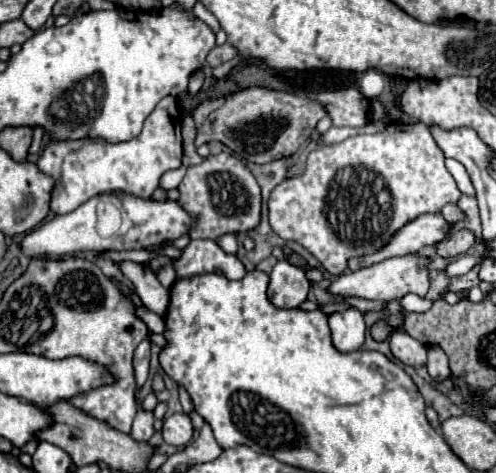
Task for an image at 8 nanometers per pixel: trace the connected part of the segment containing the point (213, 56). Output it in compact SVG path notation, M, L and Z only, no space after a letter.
M223 44L219 48L213 48L209 54L207 54L207 64L209 66L217 66L221 62L227 62L229 58L233 58L237 54L237 50L233 50L233 46L229 44Z

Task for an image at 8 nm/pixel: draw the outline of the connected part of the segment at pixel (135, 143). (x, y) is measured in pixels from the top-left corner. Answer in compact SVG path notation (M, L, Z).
M173 96L163 98L147 116L141 134L129 142L105 144L89 138L77 142L49 142L39 156L37 168L55 180L51 190L51 212L67 214L97 194L125 192L137 198L149 198L167 170L181 166L181 118Z

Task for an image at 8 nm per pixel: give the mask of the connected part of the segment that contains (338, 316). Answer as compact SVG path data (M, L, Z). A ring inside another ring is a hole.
M357 308L335 312L329 316L329 326L333 334L333 346L339 352L355 352L365 342L365 322Z

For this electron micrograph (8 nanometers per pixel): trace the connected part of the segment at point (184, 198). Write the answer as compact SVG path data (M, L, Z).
M221 152L217 156L207 156L197 166L189 166L177 190L177 204L183 206L193 218L187 232L189 238L219 238L225 234L249 232L259 226L261 188L249 166L231 154Z

